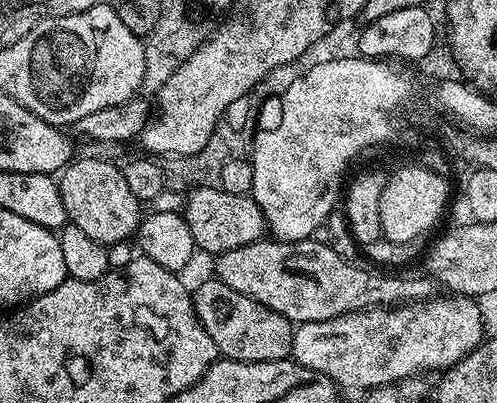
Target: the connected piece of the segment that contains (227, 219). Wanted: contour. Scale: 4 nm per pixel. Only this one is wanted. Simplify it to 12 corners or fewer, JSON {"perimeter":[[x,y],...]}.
{"perimeter":[[194,186],[183,216],[210,257],[267,231],[252,194]]}

